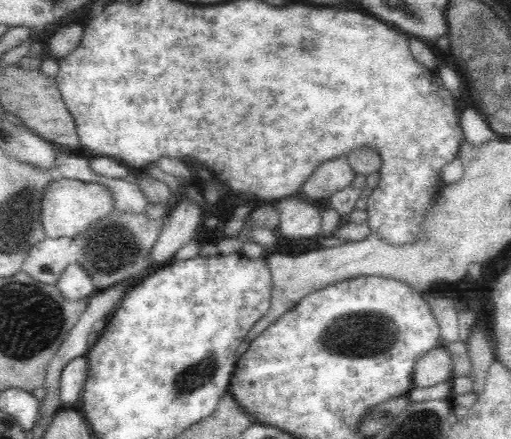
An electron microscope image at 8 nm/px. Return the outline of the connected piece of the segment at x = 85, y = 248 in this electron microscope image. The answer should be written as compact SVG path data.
M145 210L141 213L113 211L72 239L71 259L91 276L97 292L127 280L135 283L157 267L150 259L150 251L158 240L165 218L166 215L153 220L146 216Z

